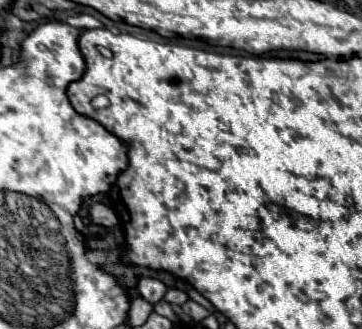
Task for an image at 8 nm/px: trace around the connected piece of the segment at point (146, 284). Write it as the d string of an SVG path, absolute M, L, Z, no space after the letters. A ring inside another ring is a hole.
M141 278L139 280L139 284L137 284L137 288L133 288L129 294L131 294L131 298L137 298L137 296L141 296L141 298L145 298L147 302L159 302L161 298L163 298L163 294L165 294L165 284L163 282L159 282L159 280L153 280L153 278Z

